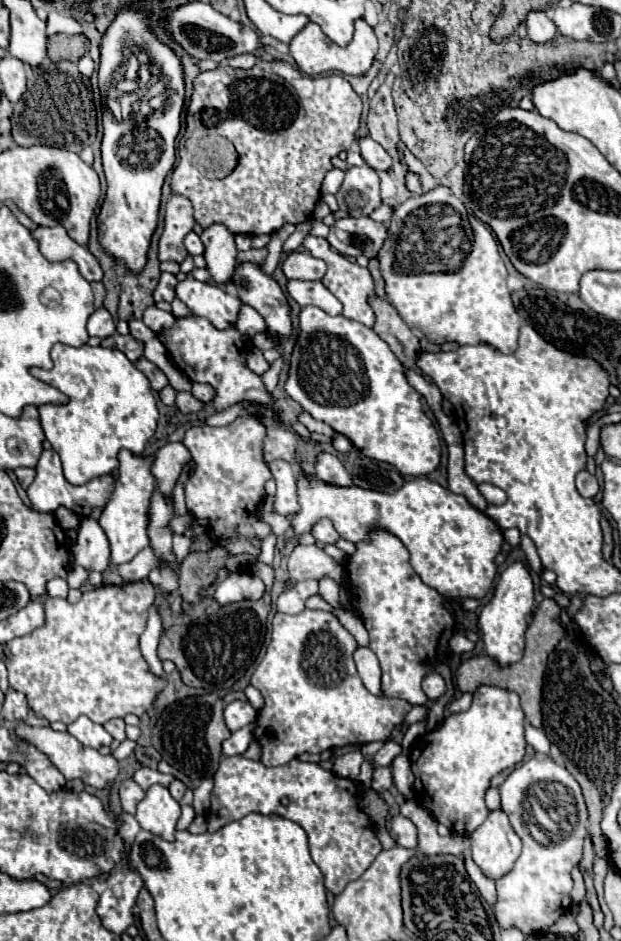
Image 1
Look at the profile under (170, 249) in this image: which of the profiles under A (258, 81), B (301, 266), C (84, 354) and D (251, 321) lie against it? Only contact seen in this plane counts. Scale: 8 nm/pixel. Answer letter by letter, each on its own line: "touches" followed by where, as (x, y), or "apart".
A: touches (190, 202)
B: apart
C: apart
D: apart

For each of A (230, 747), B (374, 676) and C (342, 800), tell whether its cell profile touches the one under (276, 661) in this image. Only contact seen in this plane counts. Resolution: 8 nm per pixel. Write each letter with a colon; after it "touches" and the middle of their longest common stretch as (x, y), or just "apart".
A: touches (254, 729)
B: touches (360, 676)
C: touches (277, 765)

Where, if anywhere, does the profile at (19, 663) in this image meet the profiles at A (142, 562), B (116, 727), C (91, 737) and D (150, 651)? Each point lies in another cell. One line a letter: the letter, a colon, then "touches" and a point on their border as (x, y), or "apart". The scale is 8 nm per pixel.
A: touches (132, 582)
B: touches (113, 718)
C: touches (88, 718)
D: touches (140, 647)

